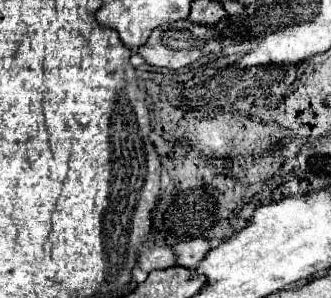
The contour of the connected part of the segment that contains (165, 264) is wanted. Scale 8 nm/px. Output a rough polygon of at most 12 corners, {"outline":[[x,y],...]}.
{"outline":[[170,246],[146,248],[138,258],[144,272],[174,266]]}

